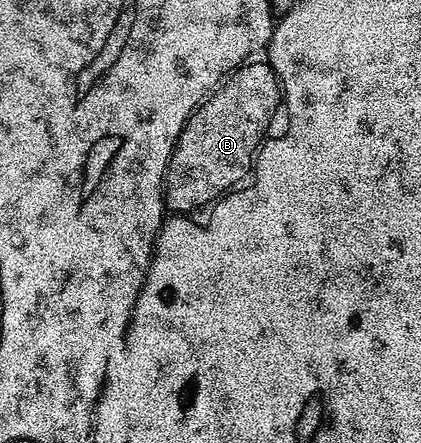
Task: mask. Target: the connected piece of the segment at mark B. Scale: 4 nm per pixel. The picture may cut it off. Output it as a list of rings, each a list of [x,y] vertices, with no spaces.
[[[252,62],[232,73],[196,109],[182,130],[172,159],[168,161],[164,190],[167,211],[172,214],[196,214],[192,212],[211,209],[240,186],[247,176],[249,179],[260,145],[269,135],[268,127],[281,108],[280,80],[270,64]]]

